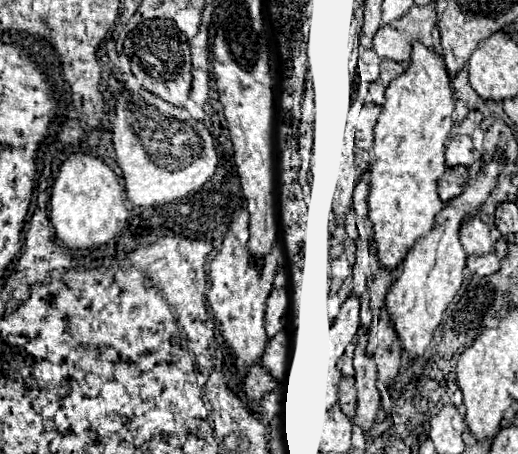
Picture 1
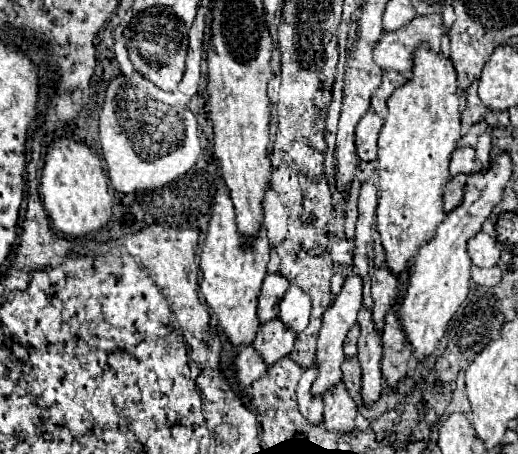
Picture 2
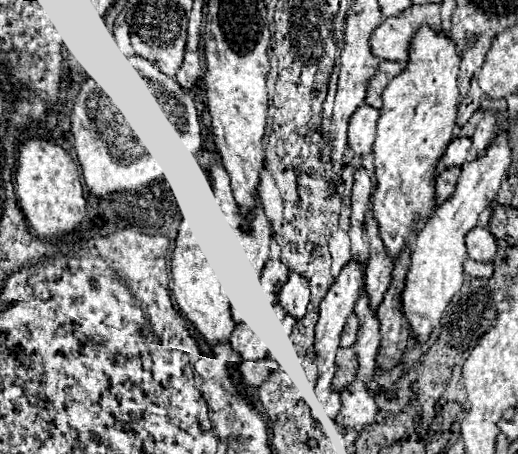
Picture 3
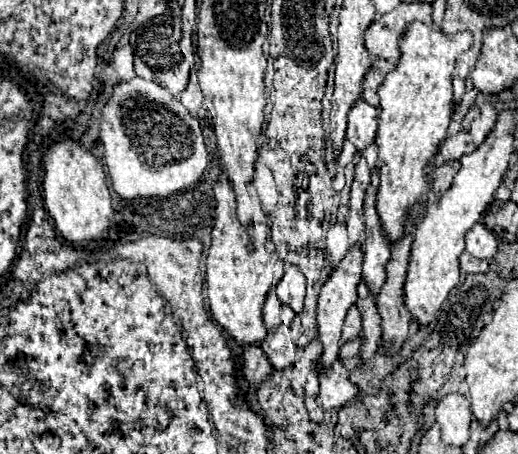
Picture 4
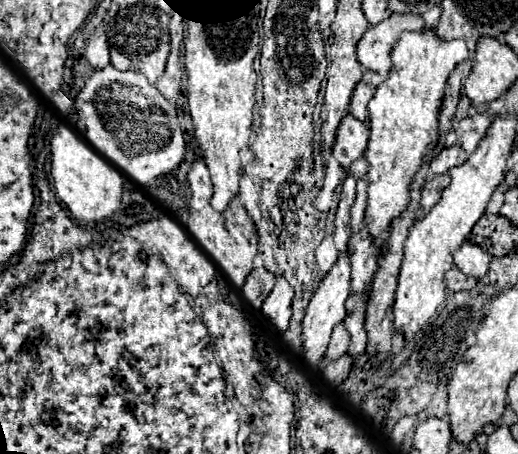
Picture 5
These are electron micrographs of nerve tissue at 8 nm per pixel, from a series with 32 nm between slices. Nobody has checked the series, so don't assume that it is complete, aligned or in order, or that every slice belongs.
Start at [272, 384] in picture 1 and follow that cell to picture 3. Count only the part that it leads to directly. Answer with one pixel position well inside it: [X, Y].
[255, 369]

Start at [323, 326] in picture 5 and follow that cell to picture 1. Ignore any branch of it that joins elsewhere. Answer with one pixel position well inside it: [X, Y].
[336, 337]

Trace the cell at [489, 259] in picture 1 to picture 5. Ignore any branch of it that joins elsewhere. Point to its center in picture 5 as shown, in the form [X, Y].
[455, 280]

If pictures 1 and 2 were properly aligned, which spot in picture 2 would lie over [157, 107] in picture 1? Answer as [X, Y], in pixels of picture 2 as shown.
[147, 97]

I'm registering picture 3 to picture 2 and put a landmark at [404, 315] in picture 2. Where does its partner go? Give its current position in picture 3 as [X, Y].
[400, 306]

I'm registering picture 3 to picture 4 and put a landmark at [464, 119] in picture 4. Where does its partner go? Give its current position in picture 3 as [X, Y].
[467, 123]

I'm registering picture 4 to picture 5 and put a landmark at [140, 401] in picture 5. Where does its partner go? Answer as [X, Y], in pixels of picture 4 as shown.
[127, 419]

